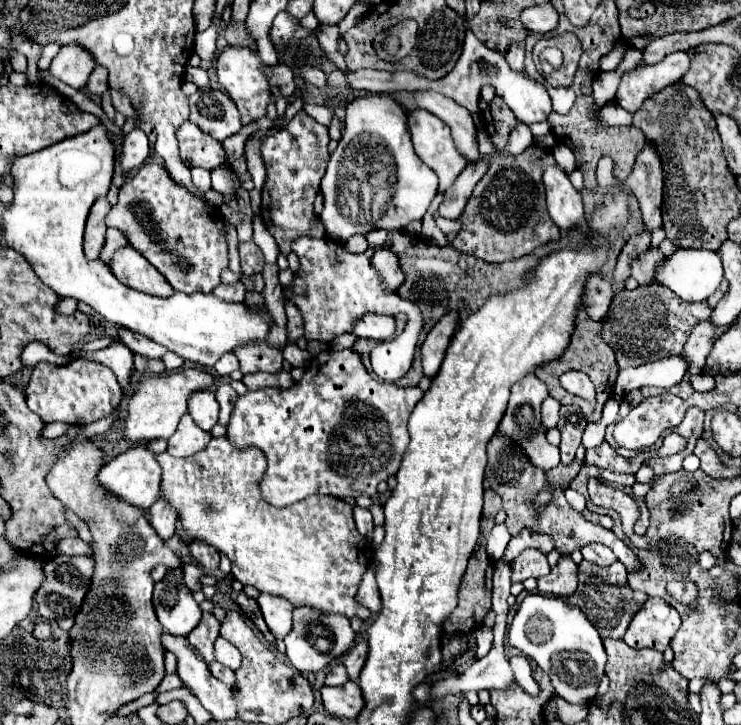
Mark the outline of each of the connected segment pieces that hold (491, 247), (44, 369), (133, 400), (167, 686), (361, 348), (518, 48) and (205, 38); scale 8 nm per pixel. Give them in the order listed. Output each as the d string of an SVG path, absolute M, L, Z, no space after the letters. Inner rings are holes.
M534 144L522 152L522 156L506 156L502 160L494 160L486 176L476 184L466 210L458 220L462 228L452 240L452 246L462 254L472 254L484 262L500 264L506 260L518 260L538 246L560 240L560 228L552 222L546 210L542 184L544 166L550 166L552 162L552 152ZM480 212L486 212L488 220L478 218L482 216Z
M72 360L66 366L52 366L48 362L40 362L32 378L26 386L28 408L36 412L44 424L50 422L66 422L72 426L86 426L110 416L122 398L122 388L112 372L112 368L90 362L90 360Z
M184 368L168 376L144 376L128 398L128 416L124 418L124 428L120 432L122 440L128 444L144 444L156 438L170 438L176 432L180 416L188 411L188 394L196 390L208 390L214 378L200 368Z
M170 674L170 676L166 676L164 680L162 680L162 684L156 688L156 696L158 694L162 694L162 692L166 692L166 690L174 690L174 688L182 688L184 684L182 684L182 680L178 678L178 674Z
M358 338L358 340L354 342L354 346L352 346L352 350L360 354L360 358L362 358L362 362L364 362L364 364L368 364L368 350L370 350L370 342L372 342L372 340L368 340L368 338Z
M518 42L510 44L510 48L506 52L506 60L510 60L510 64L514 64L514 68L518 68L518 72L524 70L524 48L522 48L522 44L518 44Z
M218 18L208 30L196 32L194 52L196 52L202 60L212 60L212 58L214 58L214 54L216 54L216 36L218 36L220 26L222 26L222 20Z

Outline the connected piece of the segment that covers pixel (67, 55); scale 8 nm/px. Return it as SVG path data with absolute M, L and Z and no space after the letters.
M72 44L60 48L60 52L56 54L56 58L48 68L48 72L54 78L66 82L76 90L82 90L86 86L92 70L94 70L94 60L90 60L90 56L82 48Z

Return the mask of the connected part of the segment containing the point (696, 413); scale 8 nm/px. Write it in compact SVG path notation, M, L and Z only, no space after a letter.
M690 408L682 424L676 428L676 432L687 440L686 450L684 450L686 454L692 454L696 440L702 436L702 430L704 430L702 424L704 424L704 412L698 408Z

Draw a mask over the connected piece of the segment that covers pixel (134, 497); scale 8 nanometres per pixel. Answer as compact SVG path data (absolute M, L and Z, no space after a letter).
M134 446L102 466L102 470L98 472L98 484L112 496L140 510L148 510L160 498L160 464L156 462L156 456L146 450L146 446Z

